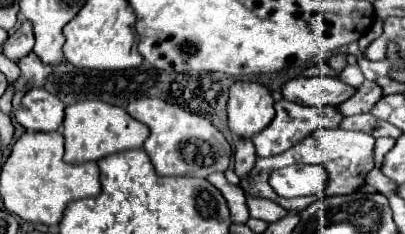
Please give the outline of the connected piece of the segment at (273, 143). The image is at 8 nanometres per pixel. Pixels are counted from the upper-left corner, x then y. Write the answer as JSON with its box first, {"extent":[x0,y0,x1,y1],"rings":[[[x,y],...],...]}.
{"extent":[252,100,342,156],"rings":[[[278,100],[276,102],[276,116],[274,120],[266,126],[266,130],[260,130],[260,134],[256,134],[256,138],[252,138],[254,146],[256,146],[256,154],[258,156],[274,156],[274,154],[282,154],[284,150],[288,150],[290,146],[298,144],[300,140],[304,140],[308,134],[312,134],[318,128],[336,128],[342,120],[342,114],[334,108],[334,106],[302,106],[290,100]]]}

